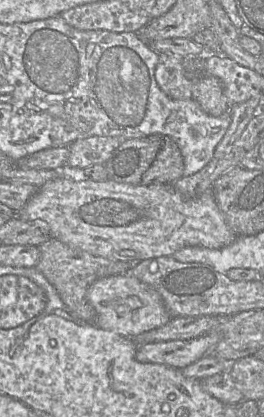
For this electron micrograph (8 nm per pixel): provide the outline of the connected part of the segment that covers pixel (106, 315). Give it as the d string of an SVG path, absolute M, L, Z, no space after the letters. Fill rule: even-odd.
M131 274L97 280L88 288L87 298L97 313L92 324L131 339L163 326L172 319L159 293Z

